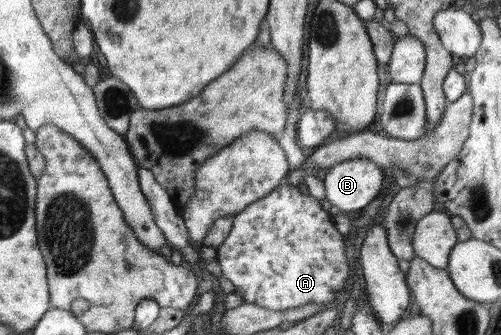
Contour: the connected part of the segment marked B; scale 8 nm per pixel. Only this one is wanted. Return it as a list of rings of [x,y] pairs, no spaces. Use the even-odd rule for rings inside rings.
[[[351,159],[339,163],[323,179],[325,195],[331,206],[339,207],[341,213],[344,211],[359,212],[369,206],[373,199],[377,198],[383,183],[383,171],[375,163],[367,159]]]

